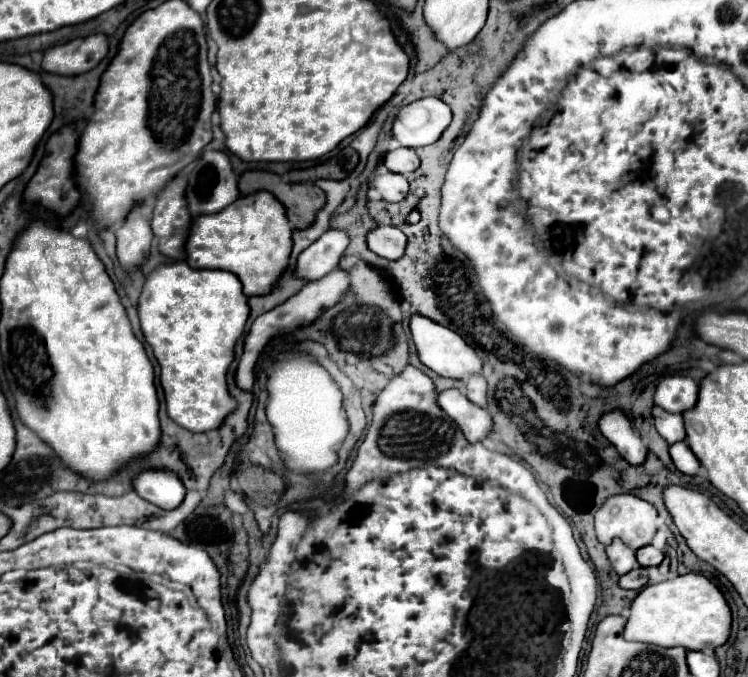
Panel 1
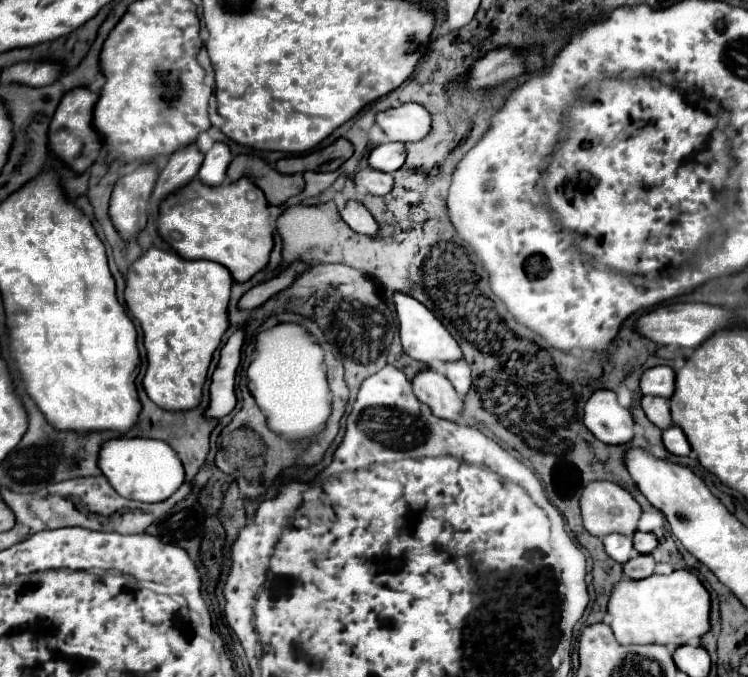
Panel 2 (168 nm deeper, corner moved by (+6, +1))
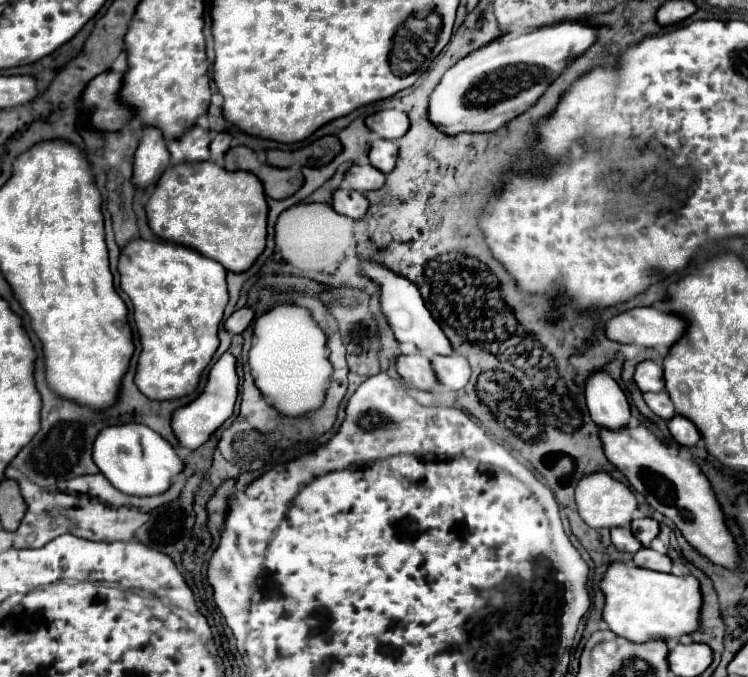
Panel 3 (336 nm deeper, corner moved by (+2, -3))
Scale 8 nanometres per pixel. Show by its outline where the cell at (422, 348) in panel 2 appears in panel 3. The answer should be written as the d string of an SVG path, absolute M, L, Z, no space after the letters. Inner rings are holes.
M365 261L361 267L381 287L381 307L399 343L411 343L425 355L451 355L453 353L453 347L449 339L445 337L445 333L441 331L441 325L433 319L431 311L425 307L425 301L421 299L421 293L417 291L413 283L409 283L409 279L395 275L393 271L387 271L385 267L377 263Z

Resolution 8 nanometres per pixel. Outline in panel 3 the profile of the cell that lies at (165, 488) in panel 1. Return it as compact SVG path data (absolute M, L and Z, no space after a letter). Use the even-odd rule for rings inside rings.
M135 423L105 427L95 439L93 461L113 487L123 491L125 495L137 497L153 497L165 493L171 487L173 477L185 469L183 459L159 433L149 429L147 425Z

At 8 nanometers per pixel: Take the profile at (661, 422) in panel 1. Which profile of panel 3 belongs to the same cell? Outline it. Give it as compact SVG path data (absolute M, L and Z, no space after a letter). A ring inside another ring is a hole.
M661 391L661 393L643 393L643 399L645 399L645 403L649 405L649 409L657 417L661 417L663 421L673 419L675 411L673 411L673 403L671 403L669 393L665 393L665 391Z

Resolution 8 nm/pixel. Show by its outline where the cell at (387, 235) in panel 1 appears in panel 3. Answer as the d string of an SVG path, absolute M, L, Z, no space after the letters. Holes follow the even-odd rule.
M337 189L333 193L333 203L331 207L341 213L347 215L351 219L361 219L369 207L369 201L365 199L365 195L357 193L357 191L345 191L345 189Z

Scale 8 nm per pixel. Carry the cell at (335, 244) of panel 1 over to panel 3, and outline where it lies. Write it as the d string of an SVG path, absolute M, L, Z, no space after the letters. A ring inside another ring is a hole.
M241 307L241 309L237 309L237 311L225 321L225 329L231 331L231 333L243 333L253 319L255 319L255 309L253 309L253 307Z

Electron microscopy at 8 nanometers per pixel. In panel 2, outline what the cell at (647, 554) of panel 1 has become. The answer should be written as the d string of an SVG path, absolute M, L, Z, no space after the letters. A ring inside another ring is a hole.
M637 531L637 533L633 535L633 545L635 545L635 549L637 549L639 553L647 555L647 553L651 553L651 551L657 547L657 537L655 537L655 533Z

